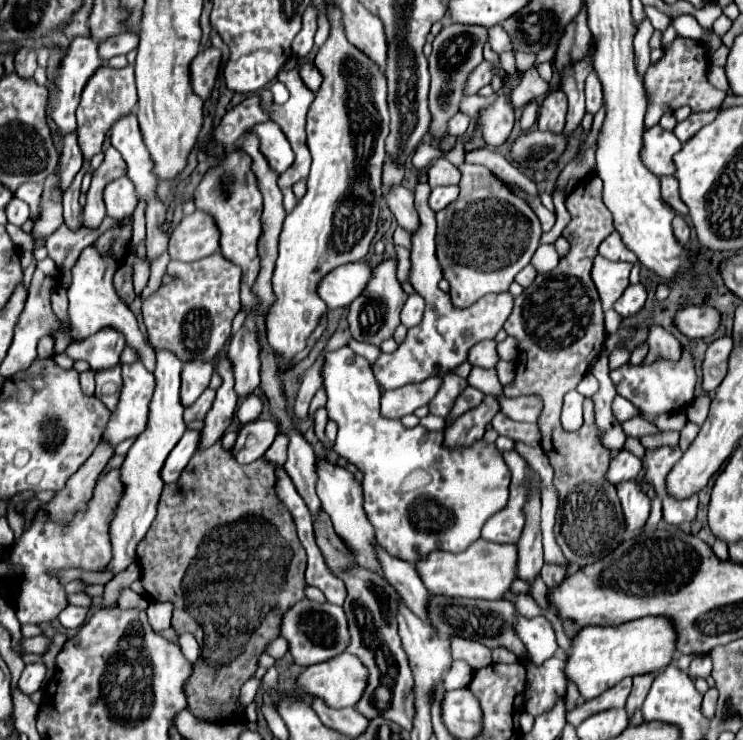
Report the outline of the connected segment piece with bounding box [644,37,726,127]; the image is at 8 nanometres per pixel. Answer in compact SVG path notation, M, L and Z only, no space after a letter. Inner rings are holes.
M674 39L674 43L670 47L664 49L664 55L658 63L654 63L646 77L646 99L648 99L648 111L646 111L646 119L644 119L644 127L654 127L658 125L660 117L666 111L676 111L682 105L688 105L694 113L696 111L708 111L712 107L720 107L726 93L718 91L716 87L712 87L706 79L706 71L708 71L708 59L706 53L702 49L700 41L694 39Z

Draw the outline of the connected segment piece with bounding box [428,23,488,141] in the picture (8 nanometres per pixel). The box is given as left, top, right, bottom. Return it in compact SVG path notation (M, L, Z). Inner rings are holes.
M450 23L444 25L444 29L436 35L434 39L434 49L428 57L430 63L430 113L432 113L432 123L430 123L430 135L434 139L444 139L448 137L448 121L460 111L460 101L464 99L464 85L466 85L466 75L478 67L478 63L484 61L482 57L482 47L488 39L486 27L480 25L458 25Z

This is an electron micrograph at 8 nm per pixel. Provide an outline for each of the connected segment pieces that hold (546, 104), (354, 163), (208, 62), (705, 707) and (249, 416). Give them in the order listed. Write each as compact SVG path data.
M560 89L546 93L538 111L538 129L560 133L566 125L566 95Z
M330 7L330 37L316 53L316 67L320 69L324 81L316 99L308 111L308 149L312 153L312 169L306 179L308 191L300 199L300 203L286 215L284 229L280 235L280 255L276 261L272 285L276 293L276 305L272 307L266 329L268 329L268 343L270 347L280 353L286 361L292 355L306 347L308 335L318 327L320 315L324 315L326 303L318 297L316 287L320 279L346 263L360 261L366 257L370 243L376 235L376 221L380 211L380 175L384 165L384 139L388 135L388 107L386 107L386 77L372 59L368 59L362 51L358 51L352 43L348 43L342 27L342 15L336 7Z
M206 47L194 57L190 73L192 73L192 87L198 97L202 99L210 97L220 65L222 65L222 53L216 47Z
M710 687L706 694L703 696L702 700L702 713L708 717L708 719L712 719L714 717L714 711L716 711L716 699L718 699L718 691L714 689L714 687Z
M248 395L242 401L242 405L238 407L236 417L240 419L240 423L248 423L248 421L258 419L258 415L262 413L262 409L264 409L264 399L258 397L258 395Z

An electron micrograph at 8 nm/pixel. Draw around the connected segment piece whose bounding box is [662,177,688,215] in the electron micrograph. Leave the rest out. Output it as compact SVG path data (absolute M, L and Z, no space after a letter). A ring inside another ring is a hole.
M662 177L662 199L672 205L678 213L688 215L688 207L682 203L678 195L678 181L674 177Z

